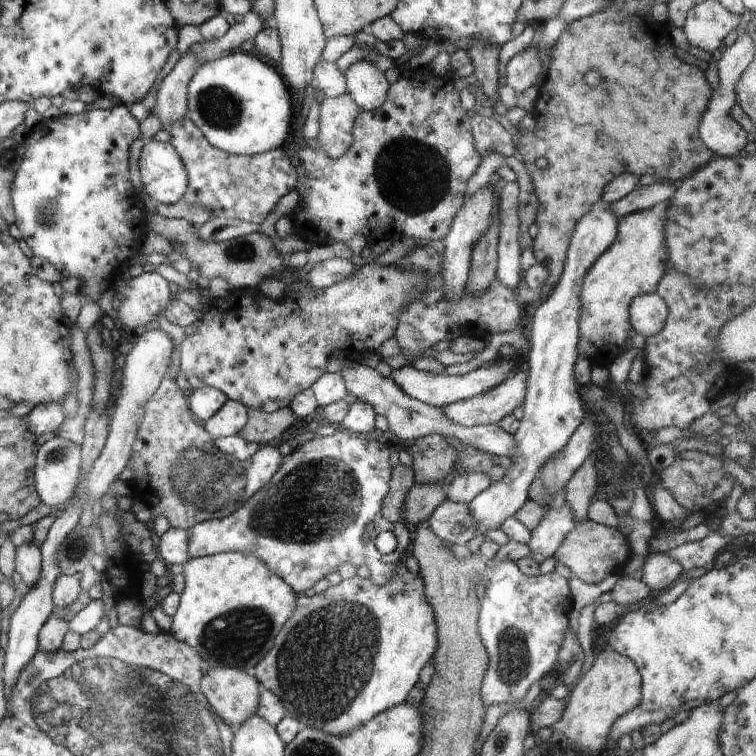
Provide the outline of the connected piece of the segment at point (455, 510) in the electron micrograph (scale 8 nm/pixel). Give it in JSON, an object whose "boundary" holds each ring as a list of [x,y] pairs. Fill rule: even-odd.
{"boundary":[[[448,498],[436,507],[428,522],[430,530],[449,546],[465,545],[476,536],[479,525],[467,504],[455,503]]]}

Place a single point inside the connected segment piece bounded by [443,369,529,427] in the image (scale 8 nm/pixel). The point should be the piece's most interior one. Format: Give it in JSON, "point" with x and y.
{"point":[492,405]}

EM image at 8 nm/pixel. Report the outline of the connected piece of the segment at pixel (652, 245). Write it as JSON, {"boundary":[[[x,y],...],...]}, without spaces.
{"boundary":[[[667,205],[659,208],[641,210],[619,220],[620,229],[612,246],[605,250],[600,258],[587,270],[581,290],[581,310],[579,322],[578,354],[585,356],[592,365],[600,367],[610,364],[629,347],[629,339],[633,333],[629,321],[630,303],[640,295],[656,293],[657,286],[669,268],[669,252],[665,244],[665,223],[667,222]]]}

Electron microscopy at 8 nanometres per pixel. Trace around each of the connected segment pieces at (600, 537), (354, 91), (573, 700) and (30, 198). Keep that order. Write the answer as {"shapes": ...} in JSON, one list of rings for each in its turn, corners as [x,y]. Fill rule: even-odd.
{"shapes":[[[[588,519],[576,524],[570,532],[566,533],[554,558],[562,562],[564,566],[568,566],[573,576],[578,577],[582,582],[598,584],[608,574],[620,573],[632,558],[632,554],[634,552],[623,532]]],[[[358,61],[344,72],[347,92],[362,111],[371,111],[384,104],[389,82],[373,62]]],[[[602,650],[590,670],[581,676],[566,697],[562,718],[553,728],[565,734],[582,750],[600,750],[608,742],[611,726],[620,715],[628,714],[641,699],[641,674],[637,664],[615,650]]],[[[120,104],[113,106],[110,110],[86,109],[82,113],[75,115],[60,114],[58,117],[51,119],[45,118],[36,128],[28,132],[24,140],[25,157],[15,174],[14,188],[11,192],[11,199],[15,207],[15,224],[18,226],[23,240],[26,241],[33,254],[53,264],[63,278],[75,278],[77,286],[82,286],[80,292],[87,294],[90,301],[97,302],[103,292],[110,288],[110,283],[114,276],[121,273],[123,267],[140,254],[140,243],[145,238],[147,232],[148,212],[139,195],[134,192],[130,182],[130,168],[128,167],[130,166],[128,163],[128,149],[136,138],[141,138],[140,122],[130,113],[128,105]]]]}

